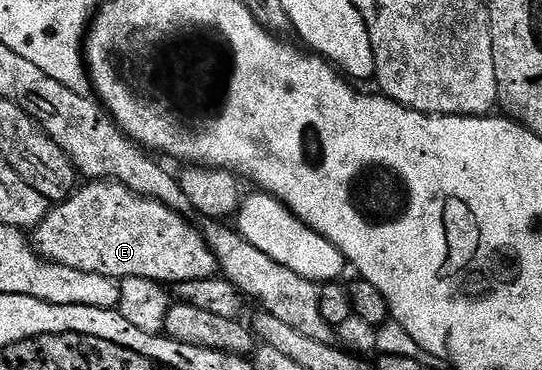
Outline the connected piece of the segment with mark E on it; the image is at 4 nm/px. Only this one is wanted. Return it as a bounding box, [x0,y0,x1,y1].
[33,180,217,286]

